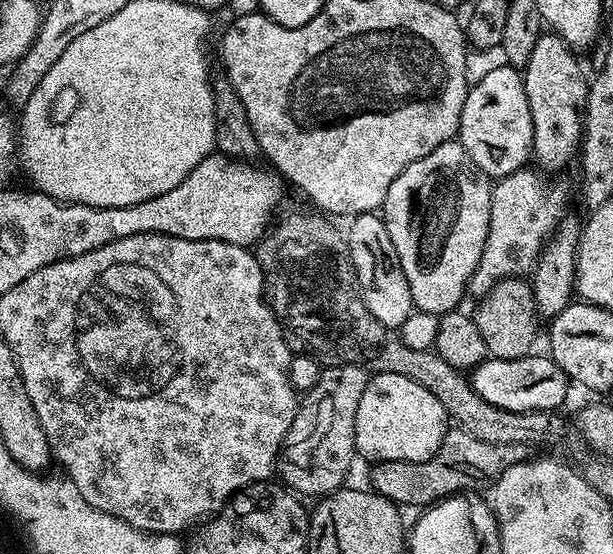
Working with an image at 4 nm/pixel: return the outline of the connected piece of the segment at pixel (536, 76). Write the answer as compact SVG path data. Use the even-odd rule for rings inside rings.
M542 33L535 49L523 68L527 105L531 109L533 126L532 158L546 172L557 171L574 162L581 145L585 102L590 80L577 60L578 52L564 43L555 33ZM546 167L546 168L545 168ZM549 170L549 171L548 171Z

